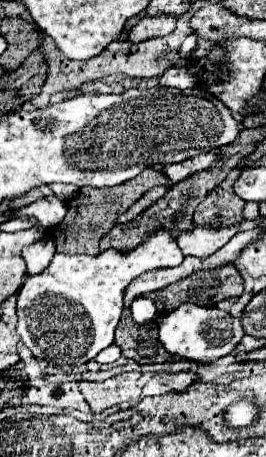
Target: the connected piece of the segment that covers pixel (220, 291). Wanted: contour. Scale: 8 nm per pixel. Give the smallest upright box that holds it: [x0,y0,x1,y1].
[145,264,243,314]

